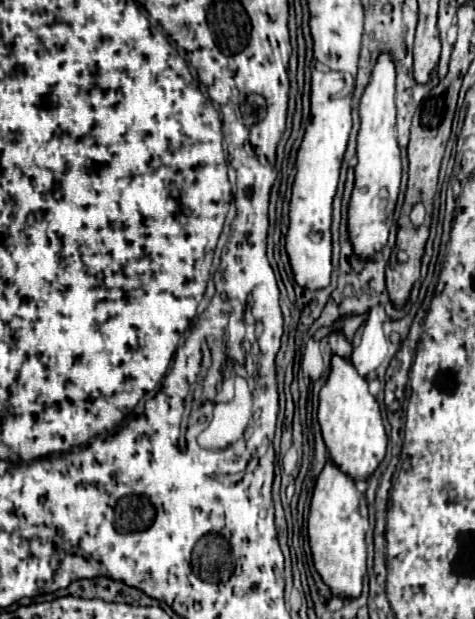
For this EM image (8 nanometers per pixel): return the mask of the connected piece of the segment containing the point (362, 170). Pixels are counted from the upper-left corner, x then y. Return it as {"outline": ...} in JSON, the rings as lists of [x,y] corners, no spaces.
{"outline":[[[381,52],[377,58],[377,64],[371,72],[371,80],[361,96],[359,102],[359,116],[361,116],[361,130],[357,136],[357,160],[359,164],[355,166],[355,188],[351,194],[351,202],[349,202],[349,238],[353,240],[353,248],[357,248],[357,252],[361,252],[361,256],[373,256],[373,252],[379,252],[385,244],[387,244],[387,234],[389,234],[389,226],[393,222],[393,210],[395,210],[395,202],[399,196],[399,184],[401,184],[401,152],[399,152],[399,144],[397,144],[397,132],[395,132],[395,124],[397,124],[397,110],[395,110],[395,62],[393,62],[393,54],[391,52]]]}

